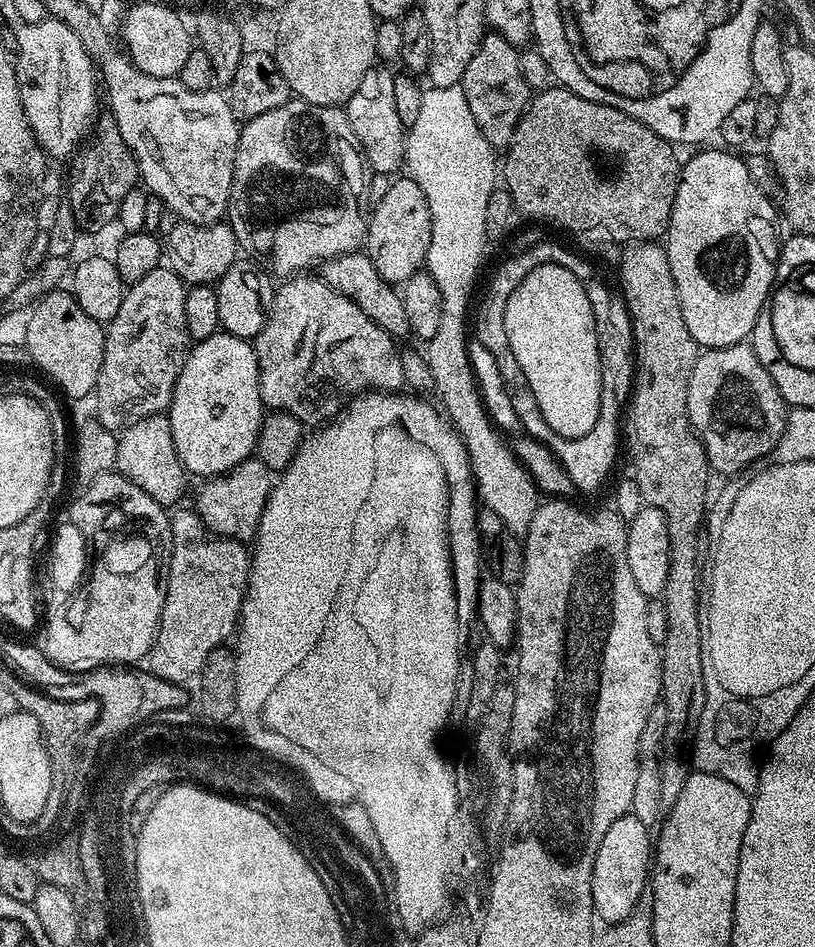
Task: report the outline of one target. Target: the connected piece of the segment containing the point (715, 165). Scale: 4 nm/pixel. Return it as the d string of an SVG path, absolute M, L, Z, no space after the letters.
M712 148L709 152L700 152L697 156L692 156L687 161L686 159L683 161L681 170L680 170L680 181L676 184L676 197L674 198L674 206L672 207L672 217L668 220L668 231L666 233L666 247L668 249L668 257L670 258L670 270L674 274L674 286L678 290L678 302L682 306L682 322L686 322L686 330L690 330L690 334L694 338L694 342L701 349L707 350L710 348L725 348L726 346L734 346L735 344L743 344L745 341L749 339L752 335L752 331L754 330L754 326L758 322L758 318L760 317L760 312L764 309L765 304L768 303L768 294L772 291L772 286L776 282L776 262L780 258L780 250L782 247L781 241L778 239L776 241L776 216L778 220L778 208L771 204L768 201L768 196L763 192L765 190L759 183L757 183L756 179L751 176L751 172L748 169L747 163L744 160L740 161L738 157L739 155L733 154L731 151L723 150L724 152L719 152L718 149Z

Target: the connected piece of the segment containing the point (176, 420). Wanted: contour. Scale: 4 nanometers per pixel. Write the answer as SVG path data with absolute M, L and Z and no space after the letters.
M223 330L210 338L197 340L188 349L178 382L174 386L172 403L166 409L170 430L174 434L174 446L178 458L184 464L185 473L192 472L199 478L225 476L243 460L255 453L260 427L266 409L260 397L260 371L255 347L249 341L232 336Z

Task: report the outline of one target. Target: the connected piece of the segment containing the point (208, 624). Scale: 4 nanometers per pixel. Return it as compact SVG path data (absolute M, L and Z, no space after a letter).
M183 508L176 510L181 512L173 511L170 516L172 539L170 555L167 557L168 585L164 587L164 605L156 641L152 643L152 651L146 657L147 667L153 674L178 685L188 682L192 675L200 674L211 652L221 647L231 632L233 635L237 631L240 608L248 593L248 575L252 572L252 557L241 541L216 535L205 528L204 520L195 510Z

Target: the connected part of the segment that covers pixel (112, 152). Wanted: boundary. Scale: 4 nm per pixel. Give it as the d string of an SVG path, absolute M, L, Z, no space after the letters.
M110 114L101 115L96 120L94 131L87 137L83 147L75 153L70 167L73 170L73 174L71 175L71 201L76 210L84 208L84 216L80 214L75 217L75 227L80 230L85 228L88 232L94 231L95 228L106 227L111 220L113 223L120 215L122 198L126 198L126 194L130 194L130 190L137 187L140 180L139 166L135 160L135 155L122 138L122 134L118 134L118 126Z

